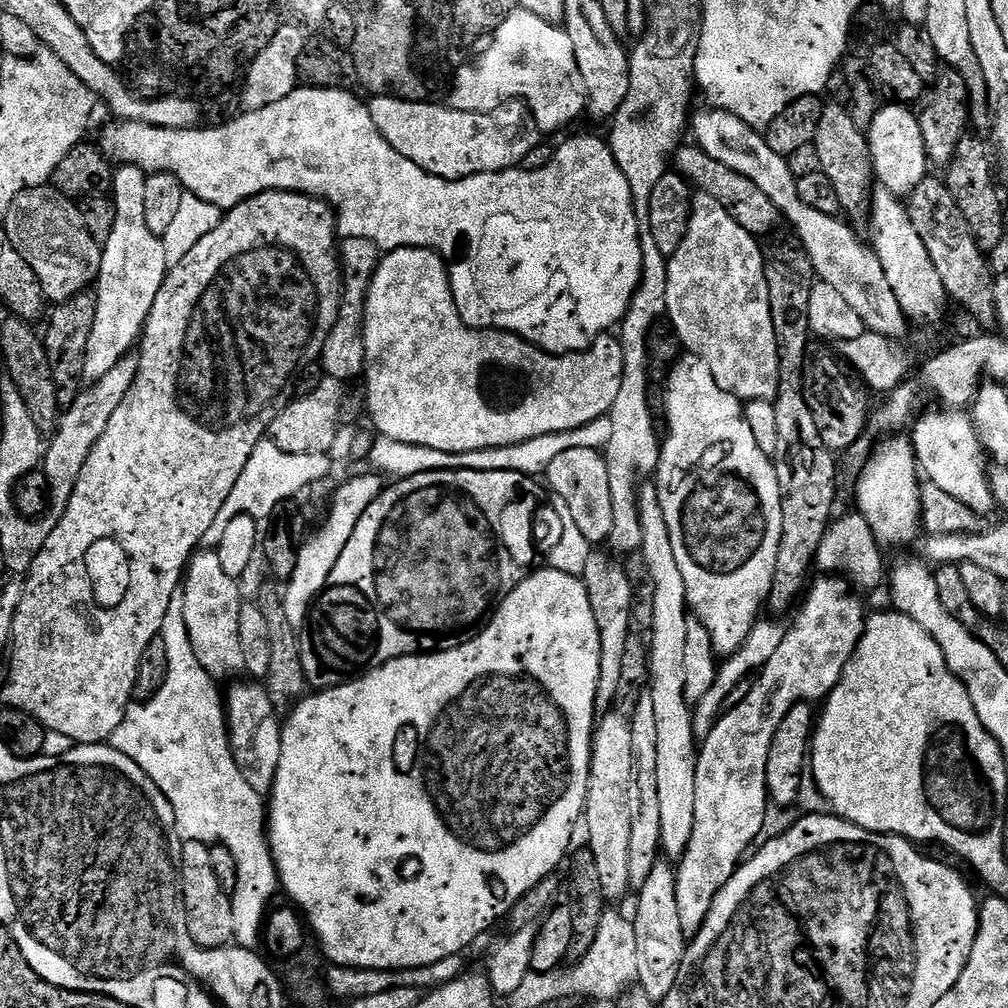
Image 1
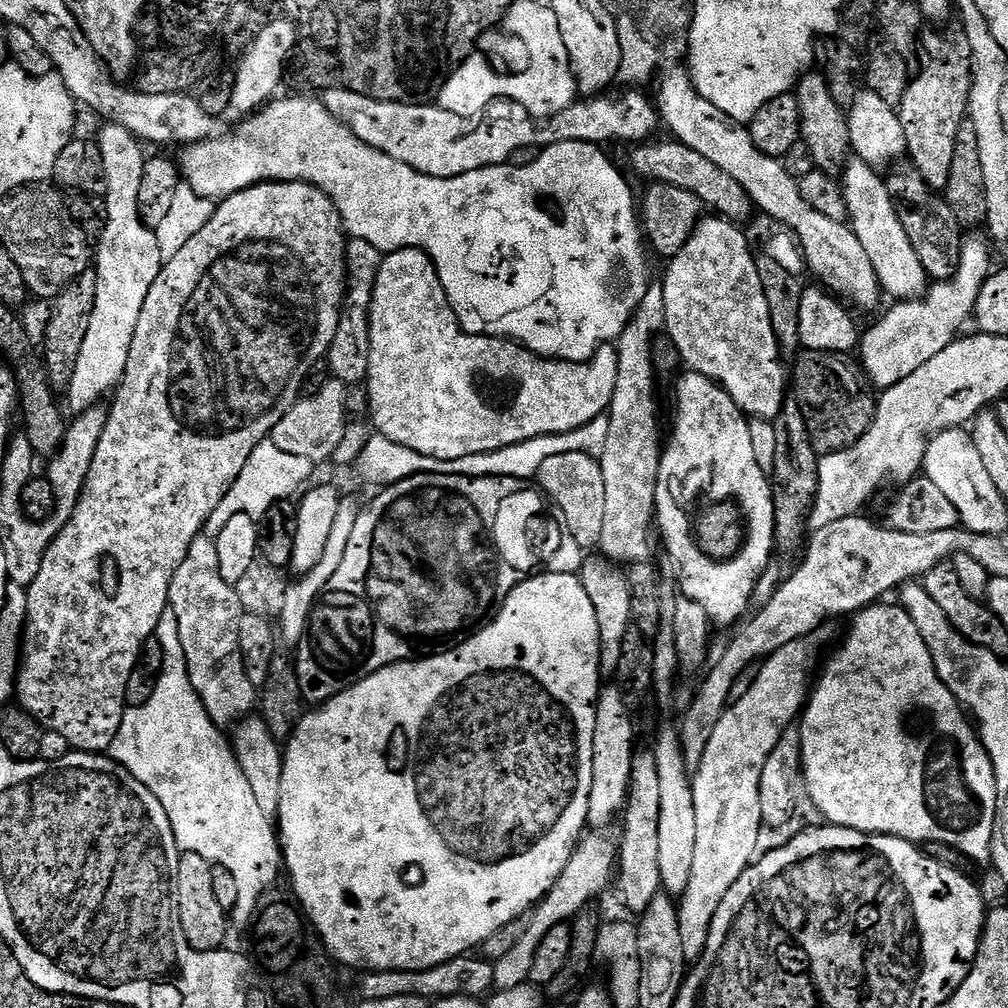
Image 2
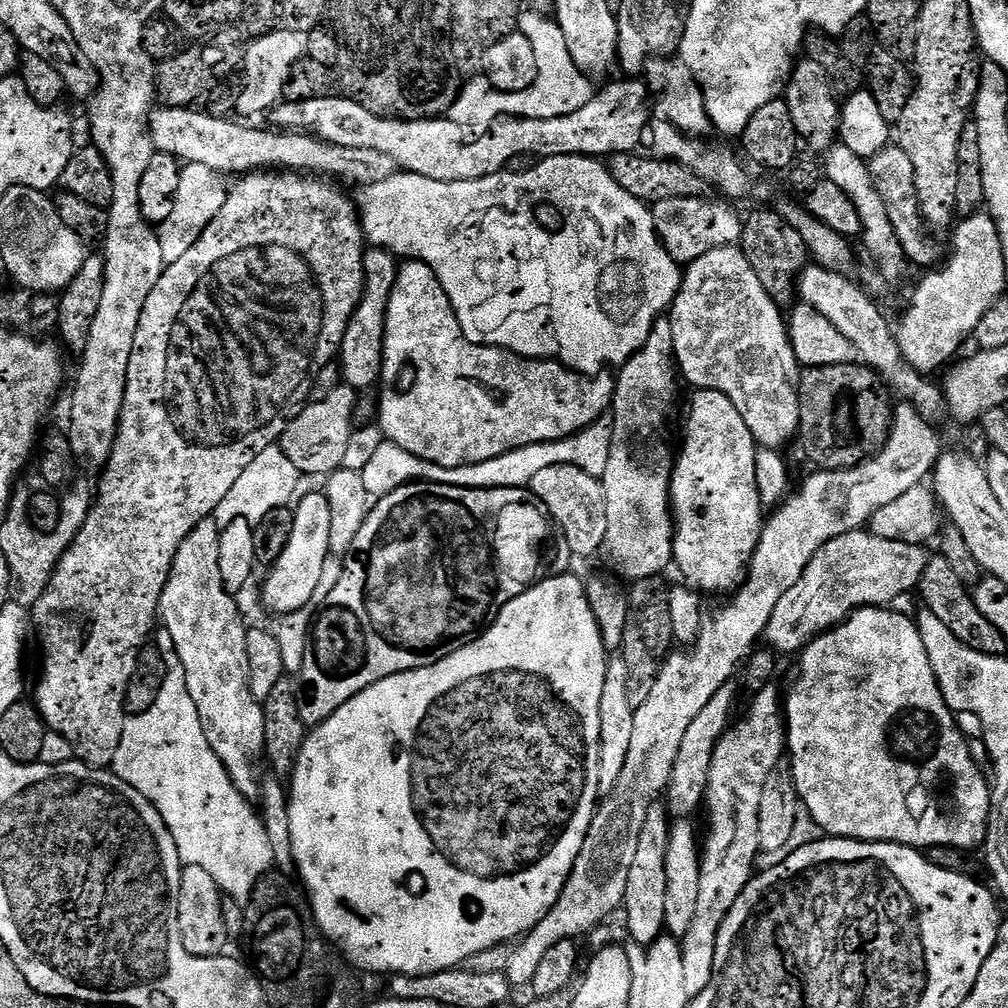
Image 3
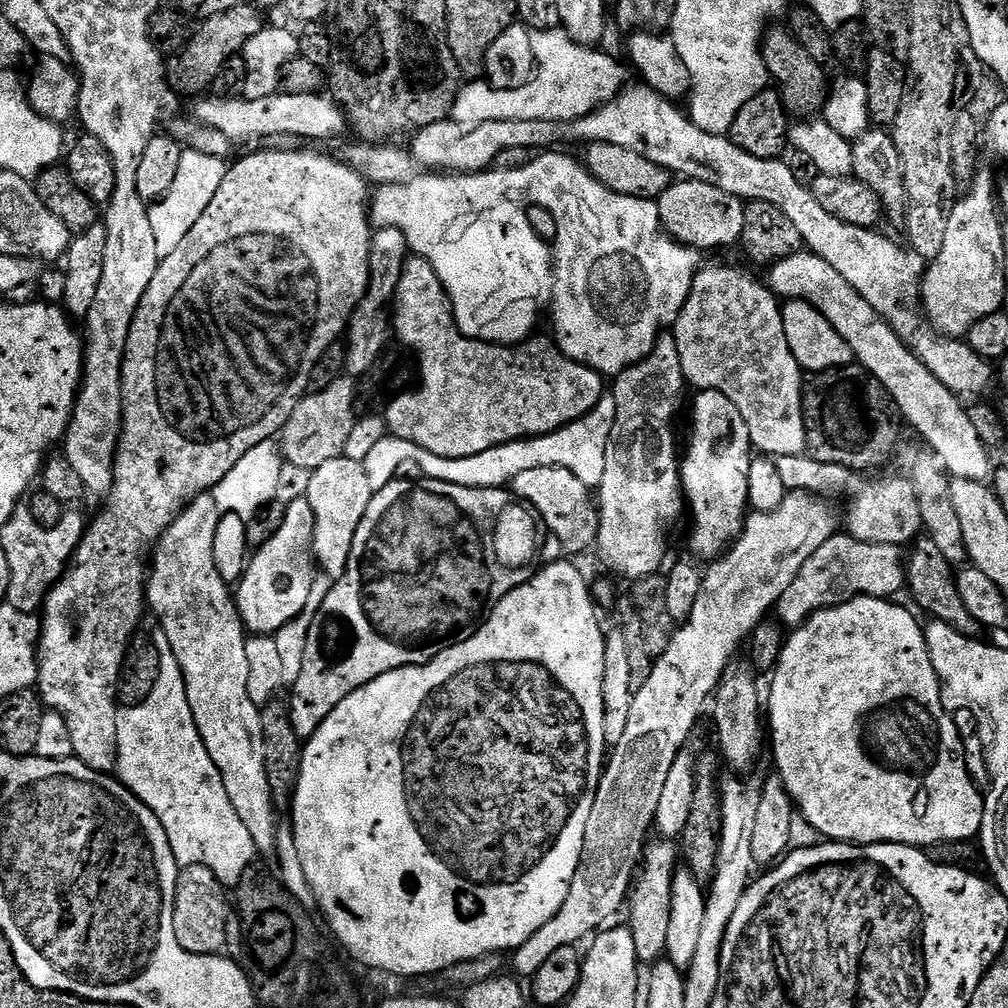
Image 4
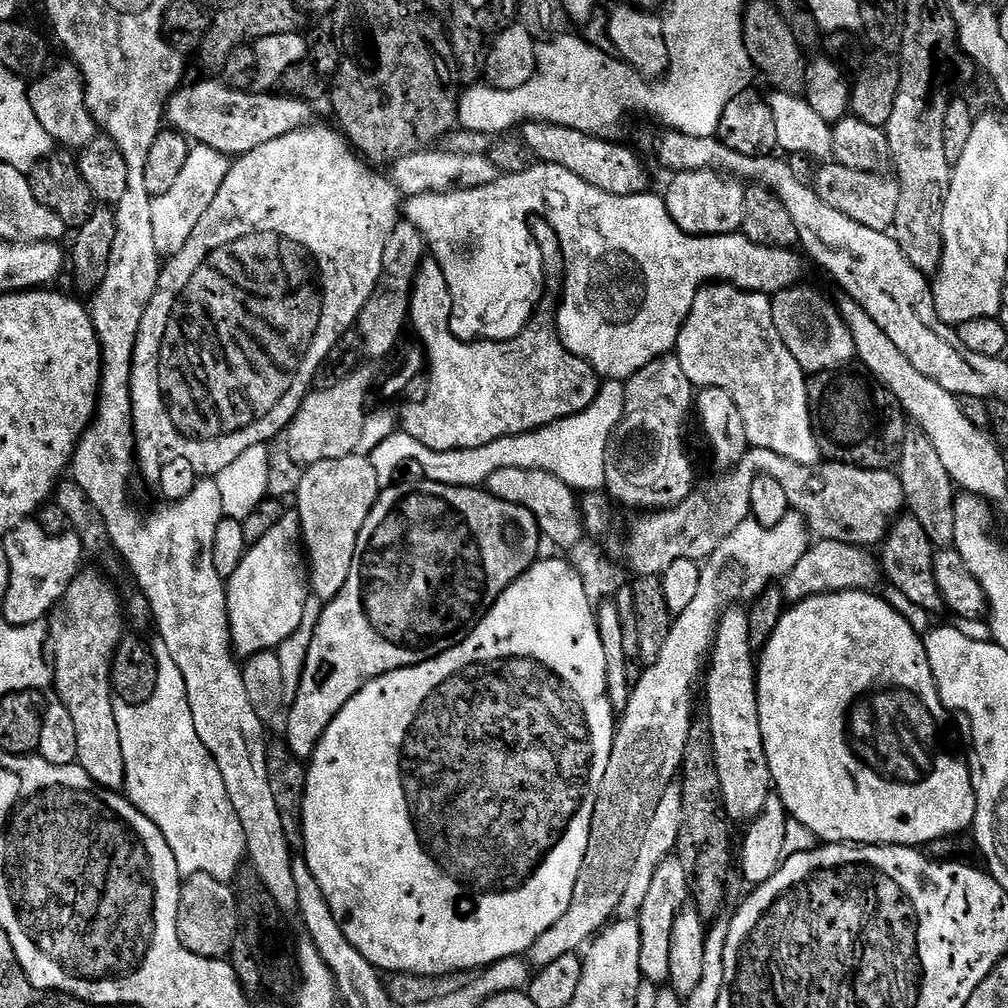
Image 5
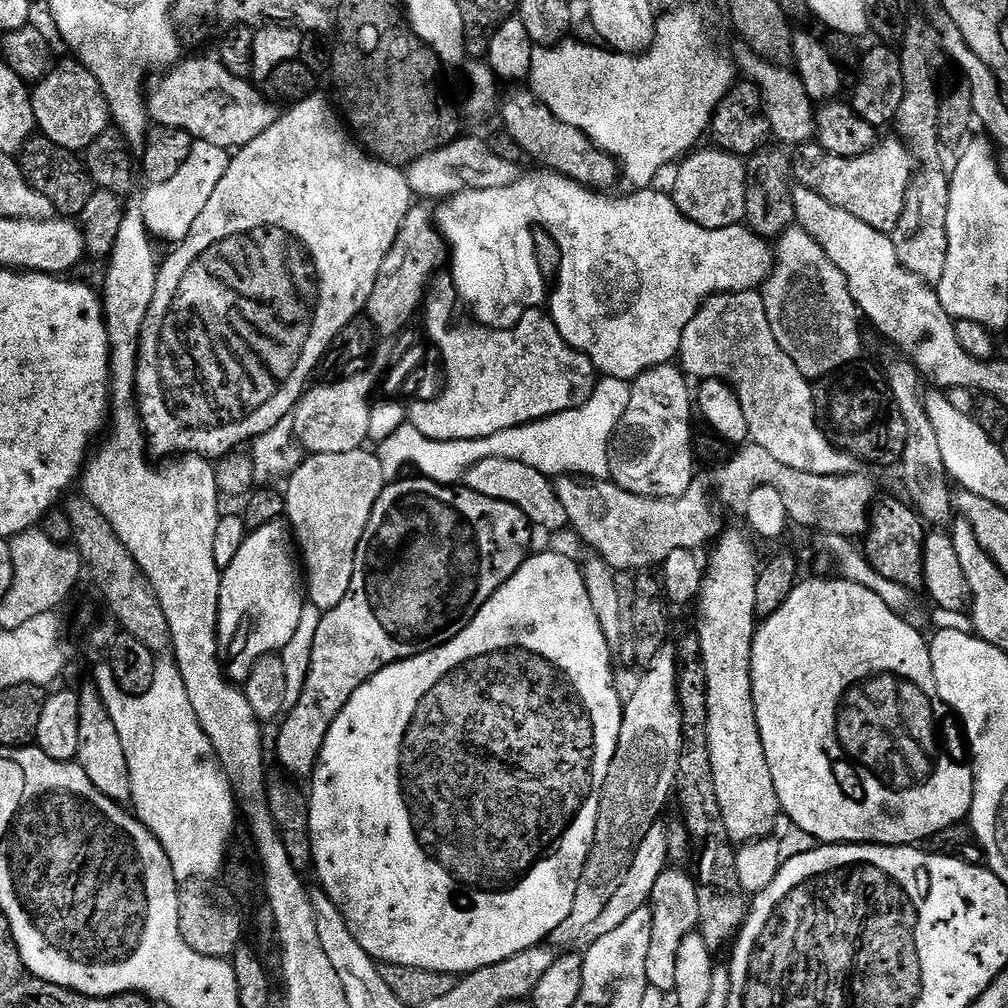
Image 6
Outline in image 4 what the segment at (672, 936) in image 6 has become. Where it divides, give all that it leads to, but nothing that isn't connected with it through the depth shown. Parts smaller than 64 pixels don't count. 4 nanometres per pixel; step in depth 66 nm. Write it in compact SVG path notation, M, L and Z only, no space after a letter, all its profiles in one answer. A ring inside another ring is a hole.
M672 838L649 839L644 845L642 863L634 877L630 895L626 901L628 920L626 926L632 931L634 950L641 965L651 966L666 953L666 934L670 931L670 902L672 879L678 864L678 844Z

